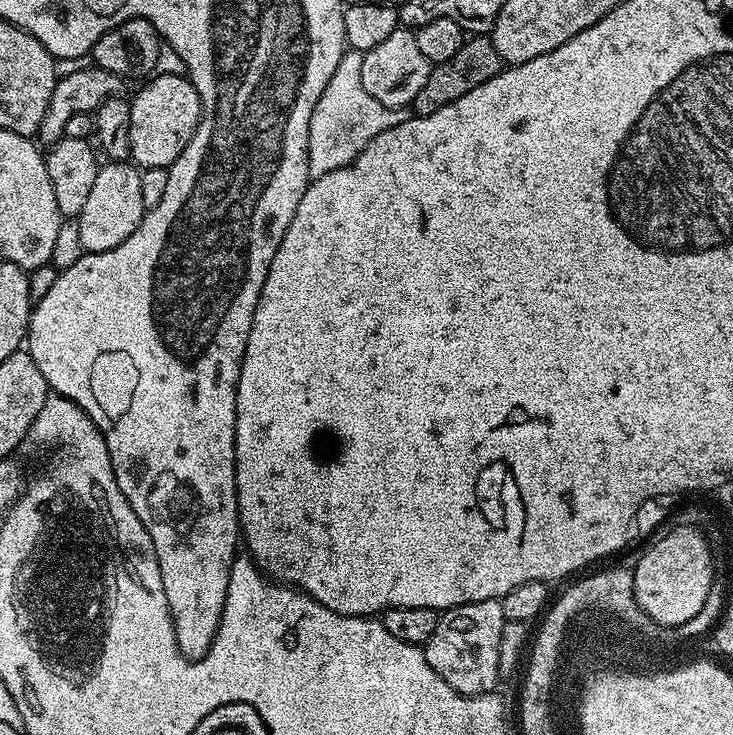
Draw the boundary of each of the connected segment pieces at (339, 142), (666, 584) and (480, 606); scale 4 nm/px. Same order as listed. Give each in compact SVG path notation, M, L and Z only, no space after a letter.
M345 51L338 62L338 70L334 70L334 78L326 82L326 90L322 90L318 106L314 106L308 135L309 177L330 174L330 170L354 162L354 158L358 158L358 154L362 154L362 150L382 134L382 130L390 130L390 126L398 126L409 118L408 108L387 108L378 102L378 98L366 94L366 86L362 86L363 57L362 52Z
M676 526L672 530L661 540L653 539L653 544L641 554L640 561L632 568L637 607L653 622L666 627L678 627L694 618L702 610L714 579L709 537L699 528Z
M499 600L486 602L470 602L462 606L445 608L440 612L438 626L434 626L434 634L430 634L427 644L423 645L426 662L447 684L458 690L464 696L482 696L493 691L496 680L501 679L498 666L498 650L500 649L500 635L504 625L504 615Z

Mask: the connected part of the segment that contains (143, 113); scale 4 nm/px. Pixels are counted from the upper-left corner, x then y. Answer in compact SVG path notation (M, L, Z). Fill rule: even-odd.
M168 72L165 76L156 74L151 77L147 82L141 83L140 88L136 92L136 97L131 97L130 100L130 160L133 165L139 166L141 169L145 168L171 168L174 161L178 158L178 154L182 154L182 150L186 150L186 146L190 142L190 138L194 138L194 130L198 130L198 122L200 121L200 99L198 98L198 90L194 90L191 80L188 79L187 75L179 74L175 76L174 73Z

